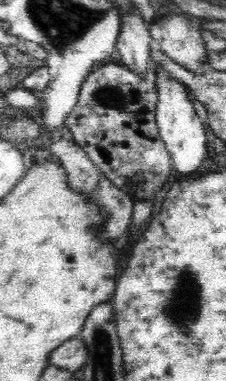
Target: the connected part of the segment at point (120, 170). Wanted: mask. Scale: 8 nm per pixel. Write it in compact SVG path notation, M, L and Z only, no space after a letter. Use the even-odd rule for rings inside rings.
M109 60L88 74L78 93L78 103L68 113L65 121L65 126L73 133L74 143L84 149L102 173L119 189L124 190L134 203L152 196L156 197L158 192L163 192L167 183L173 179L170 172L172 158L164 140L161 139L155 119L156 90L153 69L144 77L140 77L126 66Z

